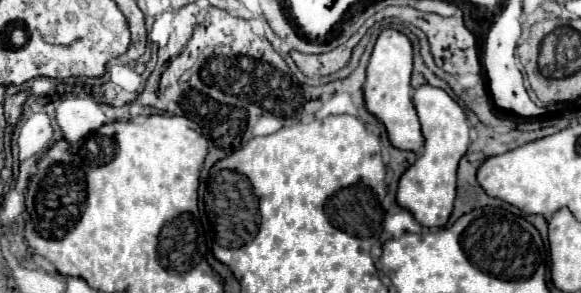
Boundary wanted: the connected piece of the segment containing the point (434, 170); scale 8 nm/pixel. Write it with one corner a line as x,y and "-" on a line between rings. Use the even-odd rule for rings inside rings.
435,86
417,88
413,102
421,120
425,148
417,158
417,162
411,168
407,168
407,172
401,176
397,202
399,206
407,208
419,224
445,226
453,212
453,202
457,192
457,166
471,142
469,140
471,124
463,108
441,88

